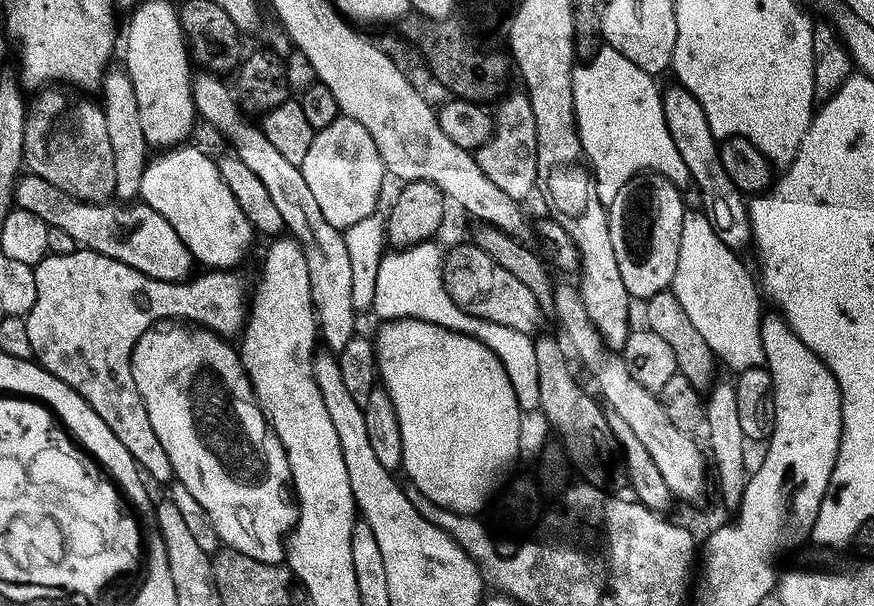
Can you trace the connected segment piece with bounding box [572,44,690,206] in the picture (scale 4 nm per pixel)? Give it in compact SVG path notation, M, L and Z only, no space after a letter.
M607 44L602 45L591 60L579 63L572 69L573 121L580 133L580 144L596 181L598 198L605 206L612 204L614 194L618 194L618 190L622 190L631 176L636 176L639 172L657 172L677 186L689 183L686 162L682 162L682 154L678 154L678 146L674 146L674 138L670 138L670 130L666 130L660 101L661 89L656 88L655 82L657 81L652 74L632 64Z

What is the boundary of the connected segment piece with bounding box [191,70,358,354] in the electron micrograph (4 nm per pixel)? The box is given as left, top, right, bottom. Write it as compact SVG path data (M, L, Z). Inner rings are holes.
M207 70L197 71L191 77L191 86L195 111L202 121L209 120L226 139L232 143L231 151L250 166L259 181L266 186L275 208L282 214L285 229L293 239L300 243L300 249L306 258L306 268L310 274L312 307L316 309L318 336L327 351L338 354L352 336L357 335L356 320L358 313L354 310L354 269L350 267L350 254L346 251L346 242L341 229L326 222L322 206L314 199L314 193L306 178L302 178L300 165L290 162L266 138L263 127L251 124L244 117L245 109L232 92L223 84L217 73ZM244 111L244 112L243 112ZM292 231L292 232L290 232ZM325 342L325 344L324 344Z

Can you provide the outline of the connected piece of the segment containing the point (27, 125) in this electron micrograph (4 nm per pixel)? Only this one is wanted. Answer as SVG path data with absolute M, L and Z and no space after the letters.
M48 86L39 93L36 101L29 103L26 108L24 118L24 159L23 167L33 176L46 178L46 182L51 182L53 186L58 186L58 190L66 190L66 194L77 196L80 200L85 200L91 204L103 204L113 199L116 183L114 182L114 150L110 146L110 134L106 134L106 118L104 117L103 107L99 103L91 104L88 100L71 100L64 92L59 92L59 87Z

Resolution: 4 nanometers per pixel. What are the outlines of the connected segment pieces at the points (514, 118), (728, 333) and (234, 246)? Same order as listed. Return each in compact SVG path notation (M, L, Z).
M523 90L510 92L501 95L495 101L492 136L474 152L474 155L482 174L486 174L486 178L490 178L490 182L494 182L498 190L510 194L510 198L524 202L538 184L536 179L538 138L536 137L534 110L530 106L527 92Z
M685 211L682 222L682 246L678 250L678 270L672 279L671 291L682 302L690 322L706 338L706 346L721 365L737 373L764 364L764 343L760 333L760 300L762 292L755 275L748 273L741 257L712 232L703 211Z
M189 144L169 147L159 153L161 156L153 155L149 159L142 174L139 199L158 210L178 230L178 238L186 242L193 261L201 260L212 270L239 269L252 248L253 226L222 178L217 161Z

